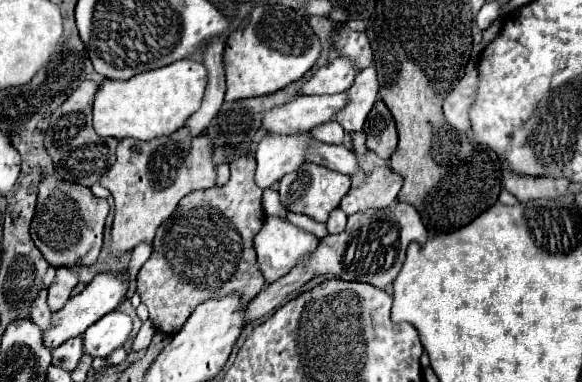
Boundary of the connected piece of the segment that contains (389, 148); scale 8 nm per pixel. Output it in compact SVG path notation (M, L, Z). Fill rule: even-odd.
M379 99L365 123L365 135L367 135L367 147L369 151L377 153L383 159L389 159L393 151L397 149L397 129L391 111L387 105Z

